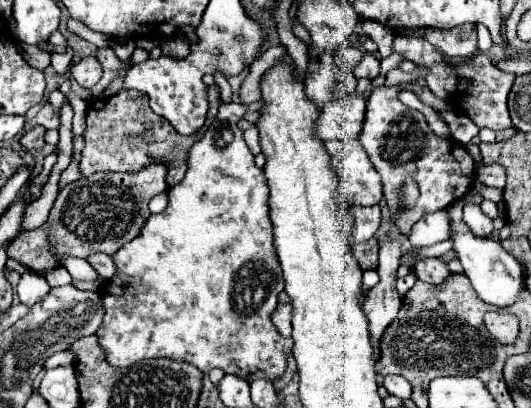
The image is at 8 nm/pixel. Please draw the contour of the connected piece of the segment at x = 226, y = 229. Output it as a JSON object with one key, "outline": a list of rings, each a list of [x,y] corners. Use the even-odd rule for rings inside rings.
{"outline":[[[220,100],[220,108],[218,108],[218,114],[216,114],[212,126],[206,130],[204,138],[200,142],[196,142],[192,146],[192,150],[190,150],[188,172],[186,172],[184,180],[180,184],[176,184],[176,186],[166,190],[166,194],[168,194],[168,206],[166,206],[166,210],[160,212],[160,214],[152,214],[146,220],[144,228],[142,228],[142,234],[138,238],[134,238],[130,244],[122,246],[112,256],[114,264],[116,264],[117,275],[114,279],[108,281],[108,285],[104,289],[104,308],[106,308],[106,314],[104,314],[102,328],[98,330],[100,346],[104,348],[106,358],[108,358],[108,362],[112,366],[130,366],[130,364],[134,364],[138,360],[144,360],[144,358],[164,358],[166,356],[166,358],[190,362],[190,364],[194,364],[202,372],[210,372],[212,368],[218,366],[226,374],[236,374],[236,376],[244,378],[246,382],[250,382],[254,378],[260,378],[260,376],[276,380],[286,370],[286,352],[292,350],[292,338],[280,336],[276,332],[274,324],[270,322],[270,314],[276,308],[278,294],[284,290],[284,280],[282,280],[282,268],[280,268],[280,262],[278,262],[278,256],[276,256],[276,250],[274,250],[274,244],[272,244],[272,222],[270,222],[270,208],[268,208],[268,186],[266,186],[266,178],[264,178],[262,168],[258,168],[254,164],[254,156],[252,156],[252,152],[248,150],[248,146],[244,142],[242,130],[236,126],[236,122],[246,112],[248,112],[248,106]],[[246,286],[250,286],[252,290],[254,288],[262,288],[264,290],[264,298],[260,300],[260,305],[258,305],[252,314],[248,315],[244,314],[244,310],[248,306],[246,306],[244,296],[242,296],[242,290]]]}

